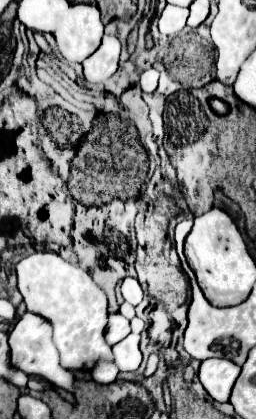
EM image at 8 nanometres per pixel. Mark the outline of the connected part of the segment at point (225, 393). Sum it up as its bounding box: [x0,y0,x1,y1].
[198,359,240,403]

